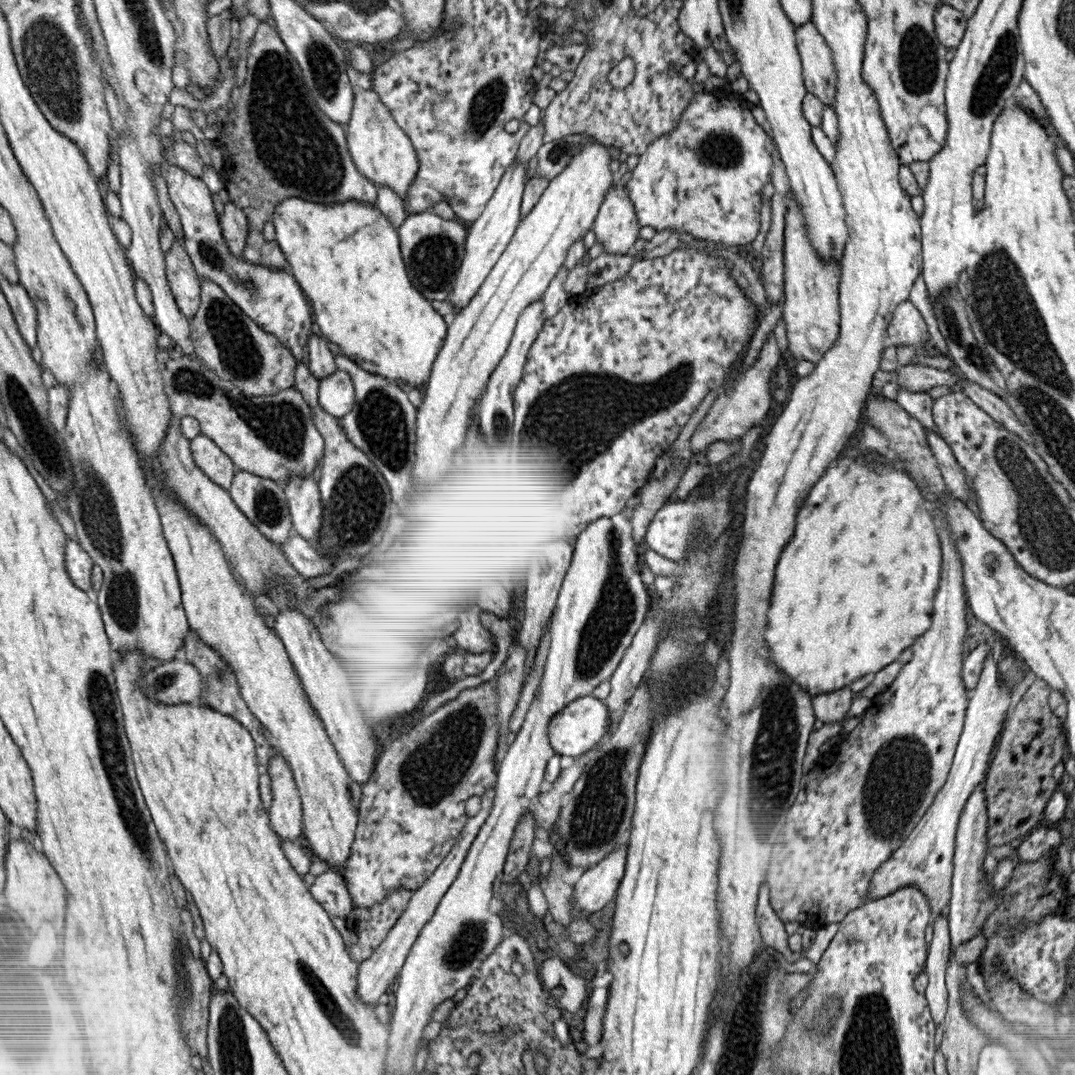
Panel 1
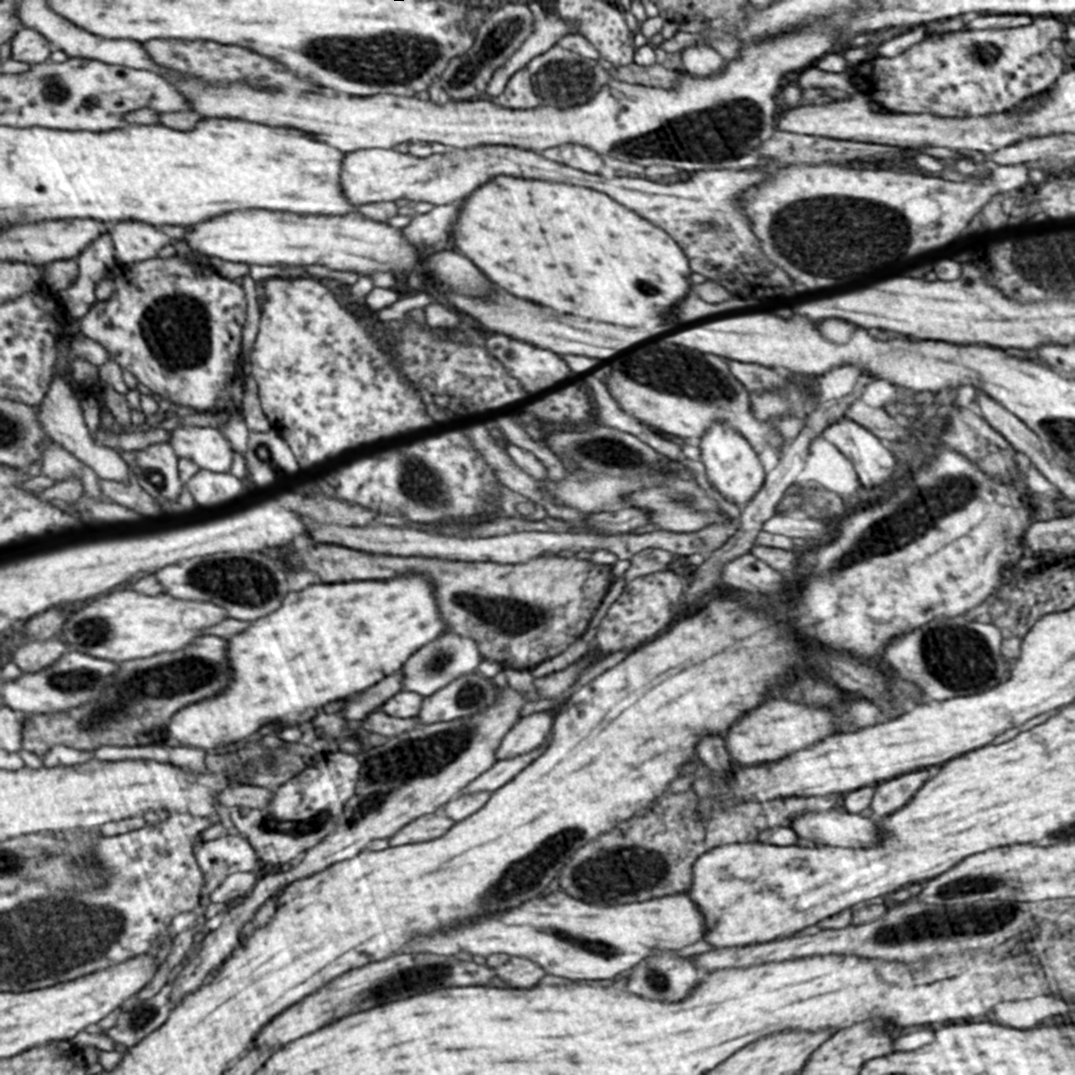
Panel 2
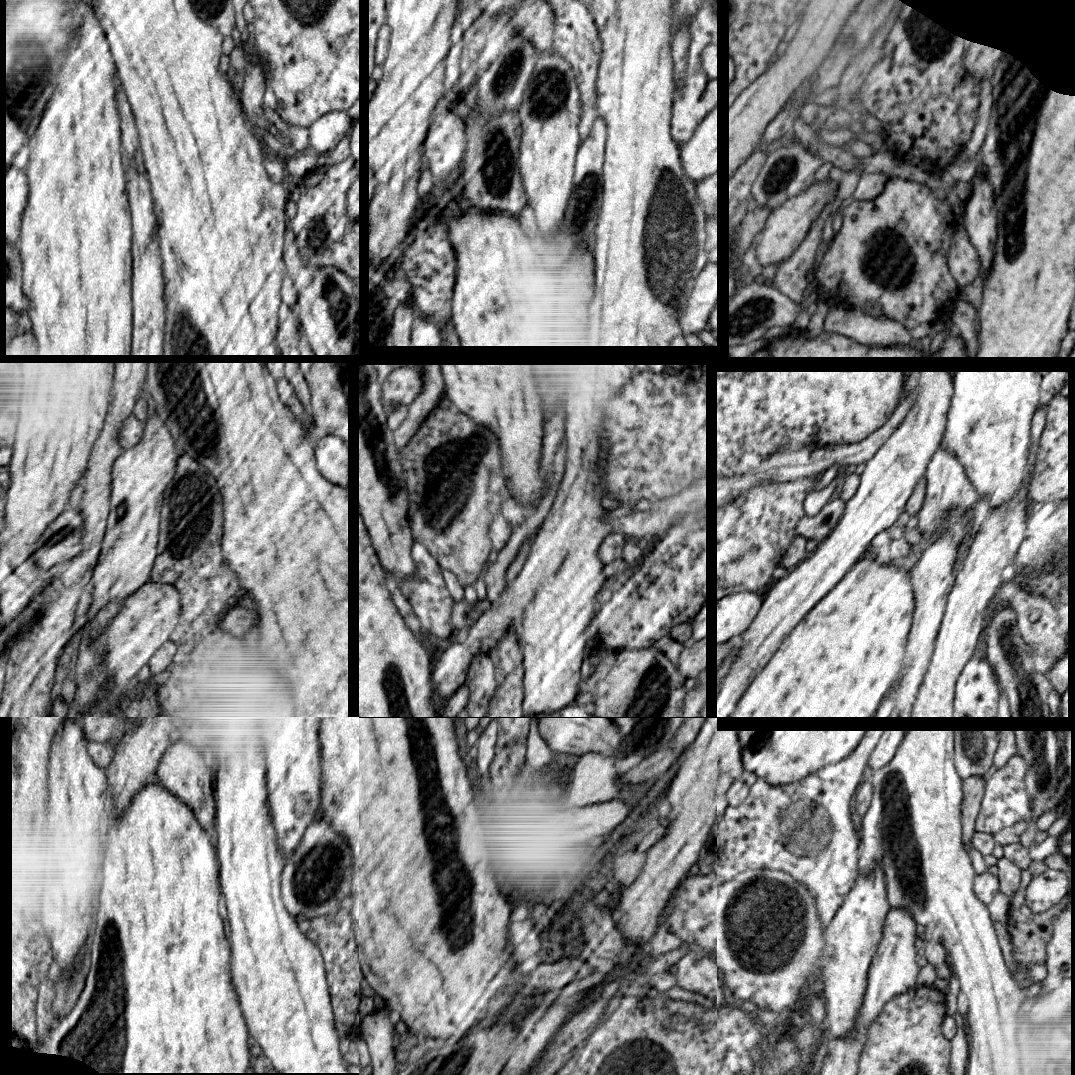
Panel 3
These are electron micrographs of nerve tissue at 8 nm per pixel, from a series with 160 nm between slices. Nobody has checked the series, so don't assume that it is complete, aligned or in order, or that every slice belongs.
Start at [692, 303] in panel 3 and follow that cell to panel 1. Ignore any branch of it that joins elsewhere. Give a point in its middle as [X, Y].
[496, 415]

